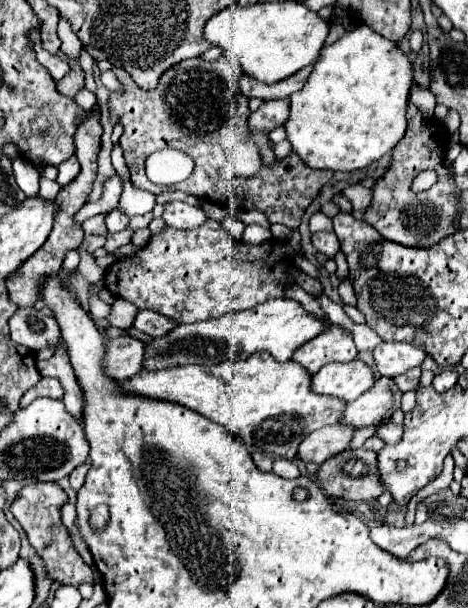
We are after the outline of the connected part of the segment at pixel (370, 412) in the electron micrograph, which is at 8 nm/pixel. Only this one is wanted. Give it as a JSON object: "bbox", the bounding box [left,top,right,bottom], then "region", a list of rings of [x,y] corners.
{"bbox":[343,376,397,426],"region":[[[381,376],[371,390],[361,394],[361,398],[347,402],[347,410],[343,414],[343,422],[351,422],[357,426],[381,424],[391,420],[393,404],[395,404],[397,384],[393,378]]]}

